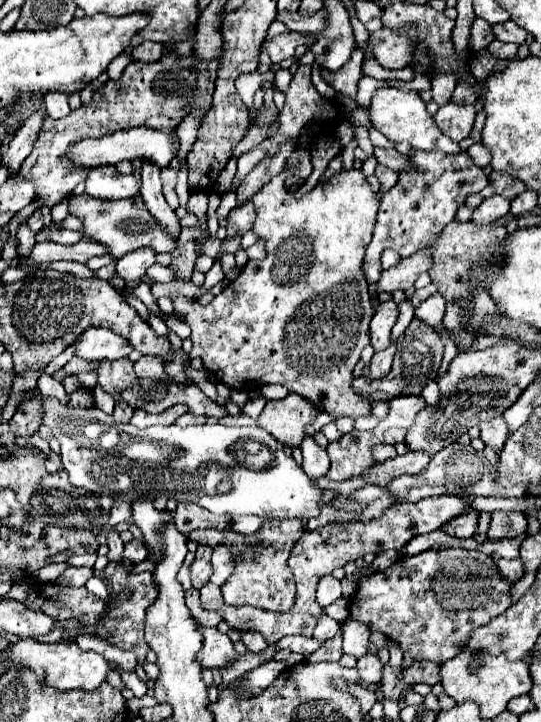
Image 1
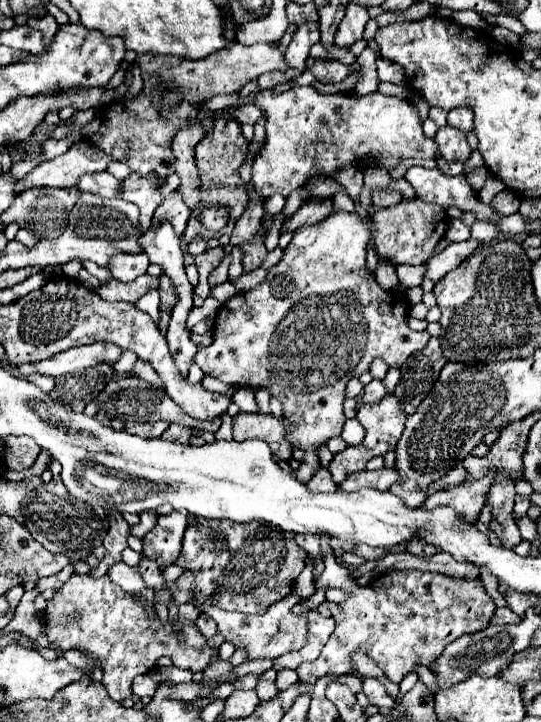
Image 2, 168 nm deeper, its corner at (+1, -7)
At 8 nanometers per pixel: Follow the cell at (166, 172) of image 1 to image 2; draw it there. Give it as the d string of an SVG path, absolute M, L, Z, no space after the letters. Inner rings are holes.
M176 190L156 208L152 222L158 224L160 220L170 220L174 230L178 234L182 234L186 228L188 216L190 216L190 208L186 208L186 204L182 204L182 196L178 196L178 190Z

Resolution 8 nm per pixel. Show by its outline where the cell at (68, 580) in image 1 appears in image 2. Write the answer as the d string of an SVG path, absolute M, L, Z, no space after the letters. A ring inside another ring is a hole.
M74 572L70 580L56 590L54 598L48 600L46 612L48 620L42 624L42 630L48 634L48 640L60 650L76 648L96 654L102 662L102 684L116 702L132 696L132 680L136 676L148 674L156 667L156 660L160 656L172 658L178 668L190 672L204 672L204 666L214 662L218 656L218 648L206 644L206 638L198 632L194 622L182 619L179 634L174 630L170 618L168 624L162 626L158 614L146 612L144 606L118 584L114 584L108 574L94 578ZM70 614L78 614L78 620L68 620Z

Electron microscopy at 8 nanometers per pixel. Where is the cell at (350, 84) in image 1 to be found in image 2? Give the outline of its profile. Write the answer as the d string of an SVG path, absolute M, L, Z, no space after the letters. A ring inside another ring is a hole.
M308 58L306 60L306 68L314 72L314 76L324 82L324 84L338 84L342 82L346 76L350 76L350 68L342 62L326 62L326 60L314 60Z

